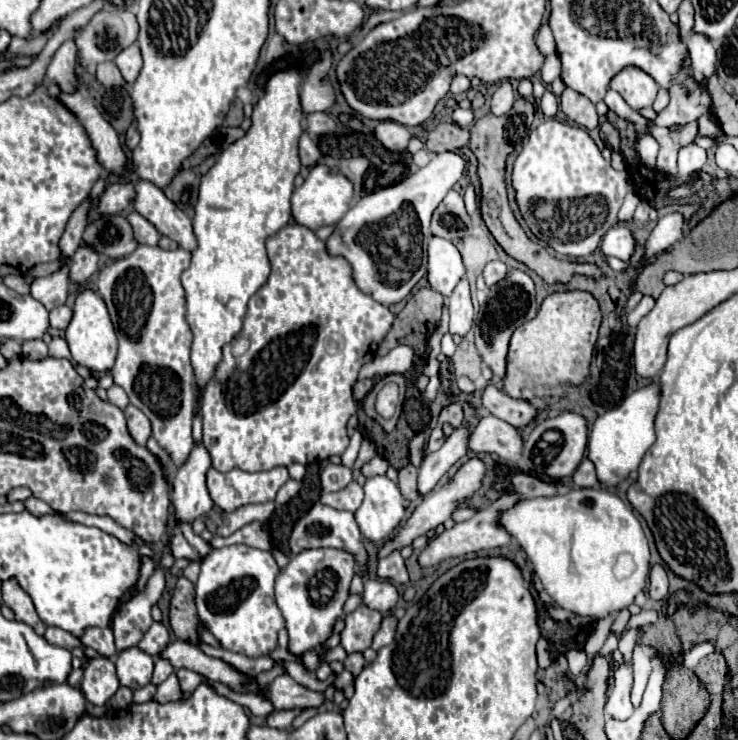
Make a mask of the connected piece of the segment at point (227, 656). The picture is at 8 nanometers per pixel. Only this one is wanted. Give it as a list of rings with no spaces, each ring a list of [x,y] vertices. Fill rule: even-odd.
[[[202,644],[200,646],[208,656],[216,656],[216,658],[222,658],[226,662],[230,662],[234,668],[238,668],[240,672],[248,674],[248,676],[258,676],[260,672],[272,668],[274,660],[268,658],[268,656],[262,656],[262,658],[248,658],[248,656],[242,656],[242,654],[234,654],[230,650],[222,650],[222,648],[212,648],[208,644]]]

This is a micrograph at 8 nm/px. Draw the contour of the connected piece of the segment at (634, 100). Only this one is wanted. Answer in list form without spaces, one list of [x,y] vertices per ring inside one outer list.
[[[626,66],[622,68],[612,80],[610,80],[610,88],[616,90],[630,108],[640,110],[646,106],[652,106],[658,86],[654,82],[654,78],[650,74],[646,74],[644,70],[636,68],[636,66]]]

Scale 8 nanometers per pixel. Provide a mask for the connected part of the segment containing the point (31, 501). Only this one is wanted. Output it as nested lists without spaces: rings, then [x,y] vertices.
[[[28,498],[28,500],[26,500],[26,510],[28,510],[30,514],[34,514],[34,516],[46,516],[46,514],[52,512],[52,508],[50,508],[46,502],[38,500],[38,498]]]

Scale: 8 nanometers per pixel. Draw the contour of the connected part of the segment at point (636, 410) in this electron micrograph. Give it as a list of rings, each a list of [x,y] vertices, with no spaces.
[[[650,384],[630,394],[618,408],[598,416],[588,438],[588,460],[596,466],[598,482],[604,486],[618,486],[630,472],[638,470],[644,452],[654,444],[654,416],[658,410],[658,384]]]

